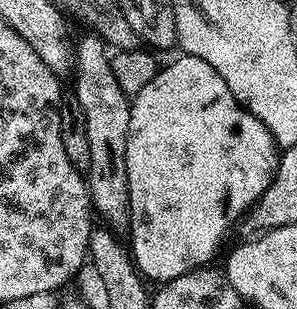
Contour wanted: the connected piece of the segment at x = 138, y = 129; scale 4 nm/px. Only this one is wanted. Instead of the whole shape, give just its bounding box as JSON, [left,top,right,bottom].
[128,53,280,285]

